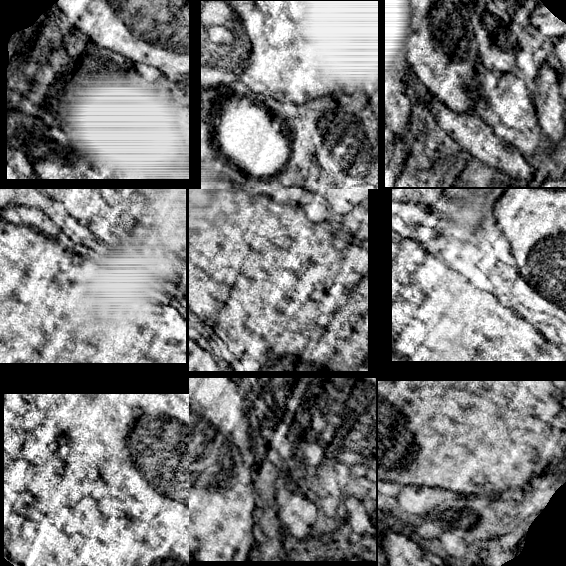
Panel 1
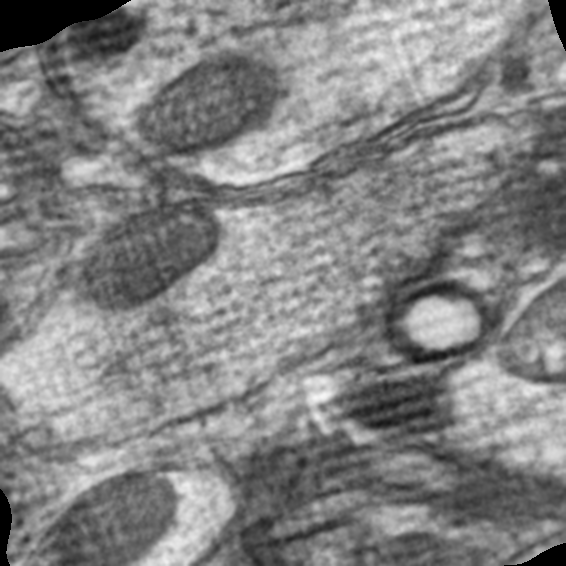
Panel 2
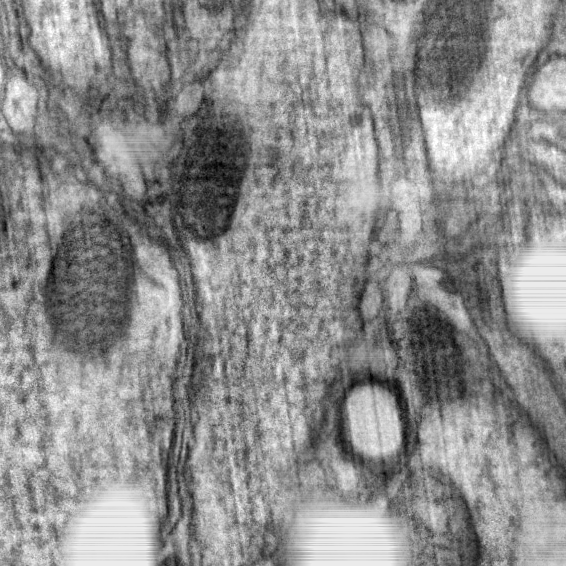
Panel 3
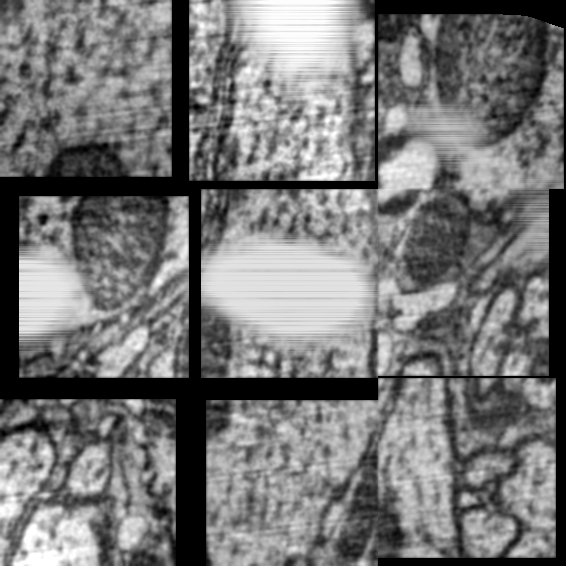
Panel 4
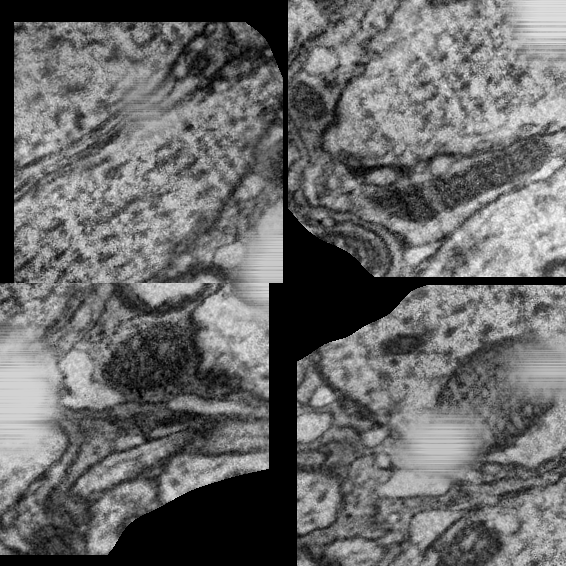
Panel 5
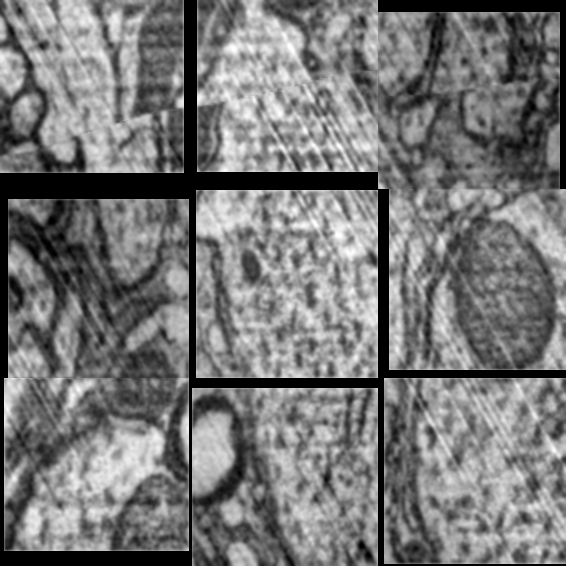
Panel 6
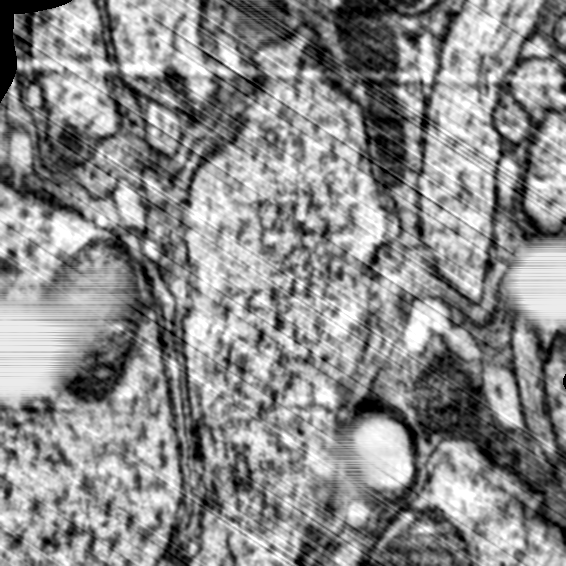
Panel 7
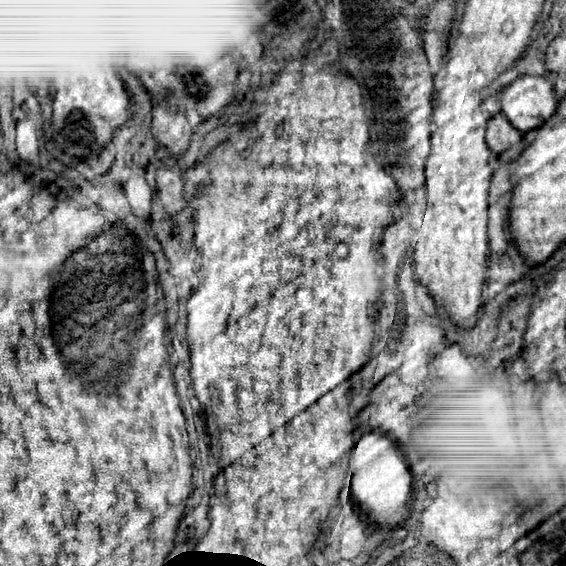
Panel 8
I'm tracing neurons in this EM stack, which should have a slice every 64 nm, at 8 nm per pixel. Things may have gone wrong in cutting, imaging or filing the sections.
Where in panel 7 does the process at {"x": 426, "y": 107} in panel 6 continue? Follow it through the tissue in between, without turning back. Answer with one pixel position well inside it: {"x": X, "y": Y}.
{"x": 162, "y": 125}

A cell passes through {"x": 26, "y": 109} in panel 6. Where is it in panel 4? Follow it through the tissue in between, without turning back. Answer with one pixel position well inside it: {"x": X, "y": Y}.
{"x": 479, "y": 468}

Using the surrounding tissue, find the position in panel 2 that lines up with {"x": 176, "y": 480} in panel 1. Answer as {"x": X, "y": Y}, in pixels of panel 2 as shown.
{"x": 190, "y": 94}

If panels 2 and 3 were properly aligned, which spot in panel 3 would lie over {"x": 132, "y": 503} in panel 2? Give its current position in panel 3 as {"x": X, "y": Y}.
{"x": 437, "y": 66}

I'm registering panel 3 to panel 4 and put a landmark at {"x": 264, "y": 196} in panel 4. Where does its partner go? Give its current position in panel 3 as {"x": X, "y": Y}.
{"x": 231, "y": 359}

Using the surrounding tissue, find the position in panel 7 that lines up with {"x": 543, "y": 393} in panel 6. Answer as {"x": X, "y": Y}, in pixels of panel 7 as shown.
{"x": 47, "y": 399}

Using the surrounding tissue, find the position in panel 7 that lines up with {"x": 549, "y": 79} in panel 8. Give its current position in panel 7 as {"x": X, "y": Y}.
{"x": 556, "y": 60}

